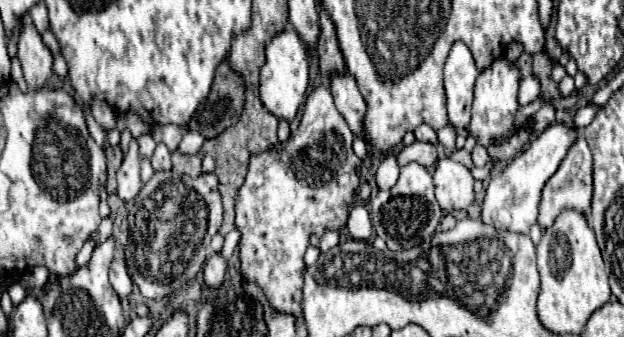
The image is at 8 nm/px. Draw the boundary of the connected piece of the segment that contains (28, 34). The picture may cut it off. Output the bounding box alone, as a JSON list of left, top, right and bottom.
[18,18,52,90]

